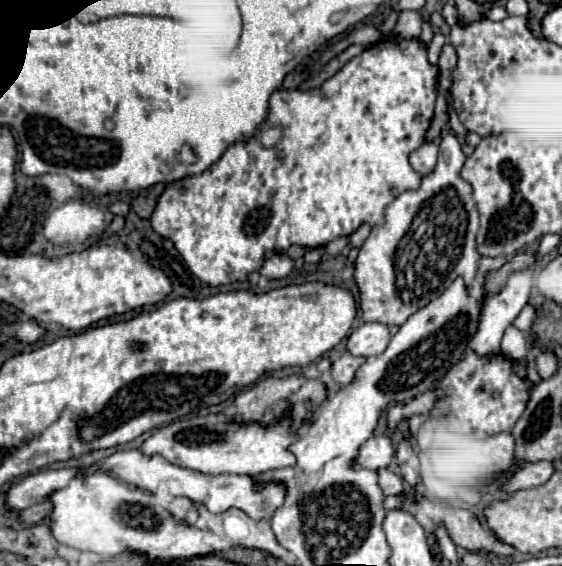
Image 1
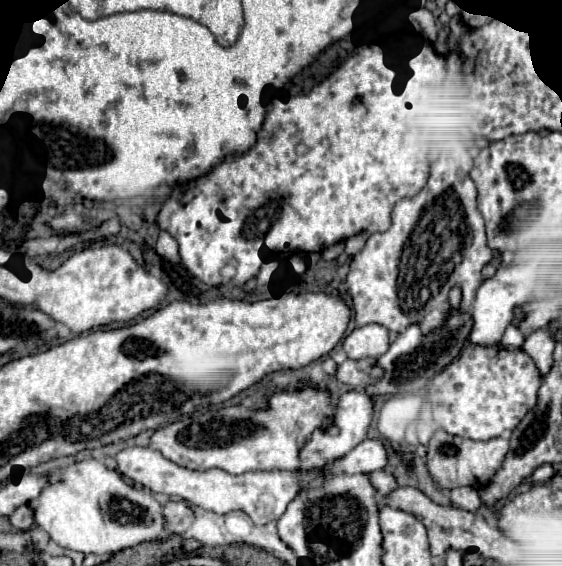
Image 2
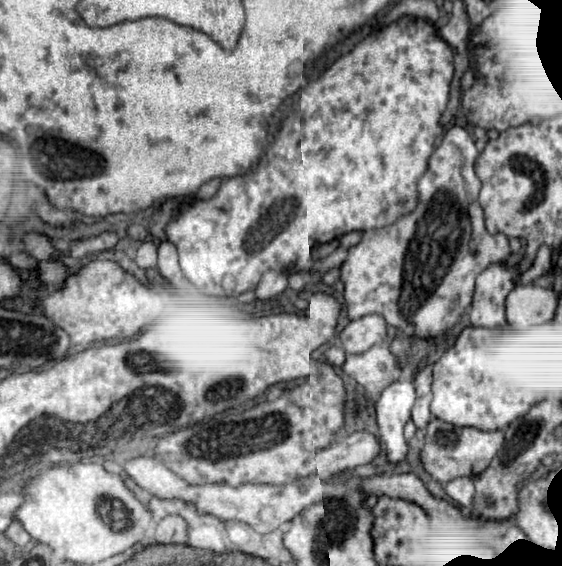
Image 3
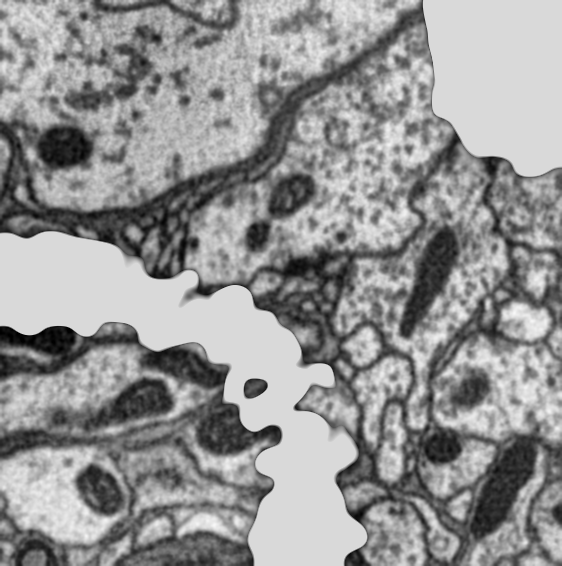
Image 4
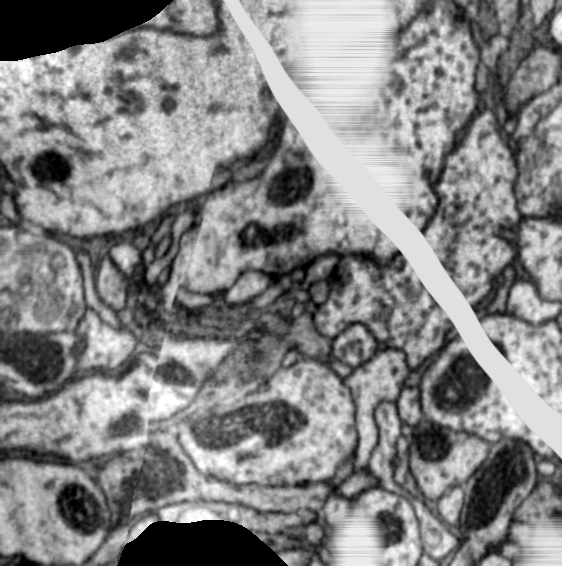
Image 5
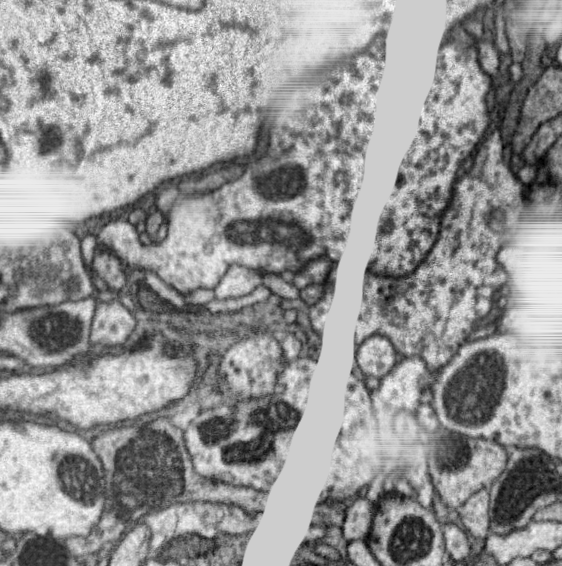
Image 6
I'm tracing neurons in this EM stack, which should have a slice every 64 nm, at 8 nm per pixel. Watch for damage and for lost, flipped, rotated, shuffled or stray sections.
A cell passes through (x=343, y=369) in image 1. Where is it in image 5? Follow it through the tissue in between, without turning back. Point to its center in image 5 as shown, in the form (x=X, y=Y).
(x=378, y=381)

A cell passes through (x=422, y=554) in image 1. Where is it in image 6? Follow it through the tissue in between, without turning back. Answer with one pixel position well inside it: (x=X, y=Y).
(x=409, y=541)

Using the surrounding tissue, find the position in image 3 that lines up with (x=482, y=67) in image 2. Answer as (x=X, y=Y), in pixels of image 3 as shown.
(x=482, y=56)

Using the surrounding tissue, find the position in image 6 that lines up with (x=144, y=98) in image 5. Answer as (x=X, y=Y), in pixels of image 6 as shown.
(x=146, y=70)

